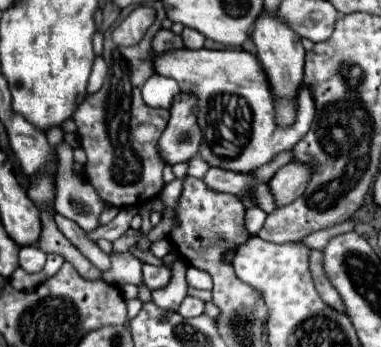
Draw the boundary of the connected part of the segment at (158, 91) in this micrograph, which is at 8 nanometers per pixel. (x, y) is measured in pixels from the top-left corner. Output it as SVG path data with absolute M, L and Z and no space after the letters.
M152 76L142 88L144 102L152 108L164 108L164 110L170 110L178 92L180 92L178 84L164 76Z

